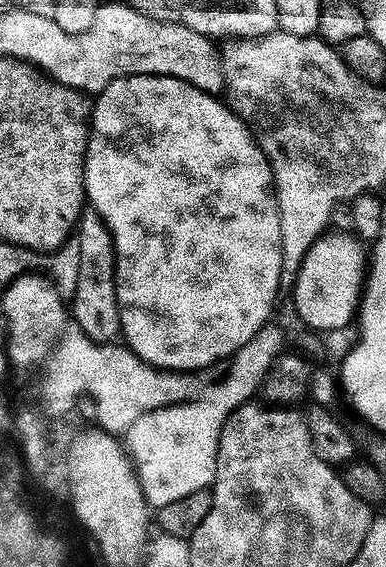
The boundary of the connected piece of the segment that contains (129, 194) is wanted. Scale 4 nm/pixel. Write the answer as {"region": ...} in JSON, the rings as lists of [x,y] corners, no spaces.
{"region":[[[132,75],[116,79],[92,100],[89,144],[85,154],[85,197],[90,208],[97,211],[113,238],[116,263],[117,301],[121,318],[120,338],[146,365],[159,371],[196,372],[220,364],[247,345],[261,327],[270,322],[273,302],[281,285],[281,218],[277,208],[277,193],[273,186],[273,170],[268,157],[261,152],[249,130],[228,102],[216,95],[203,93],[195,85],[170,75]]]}

